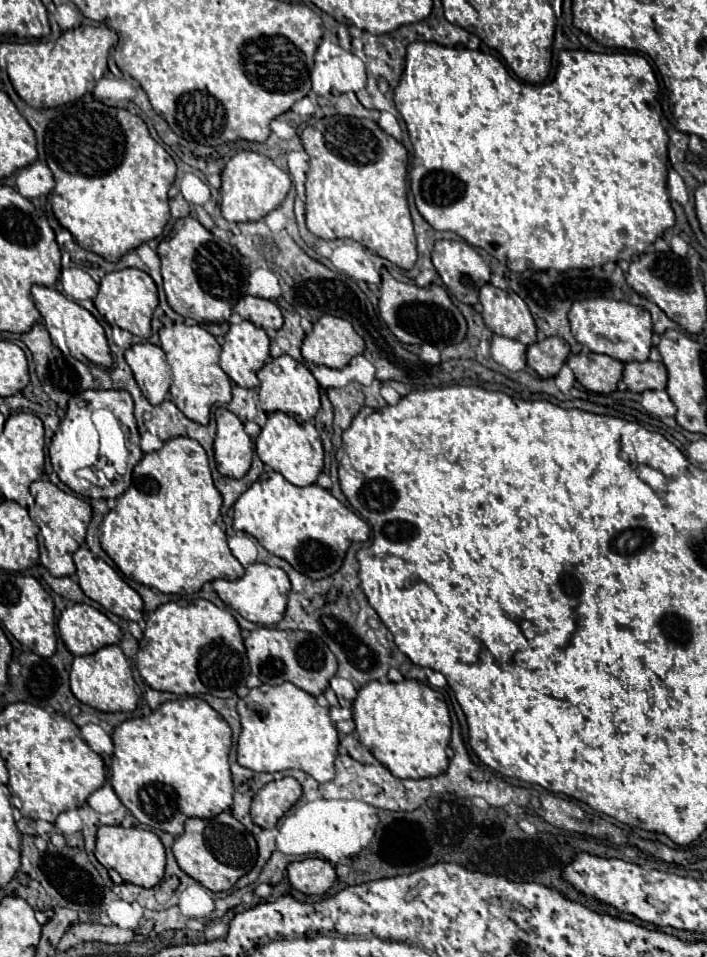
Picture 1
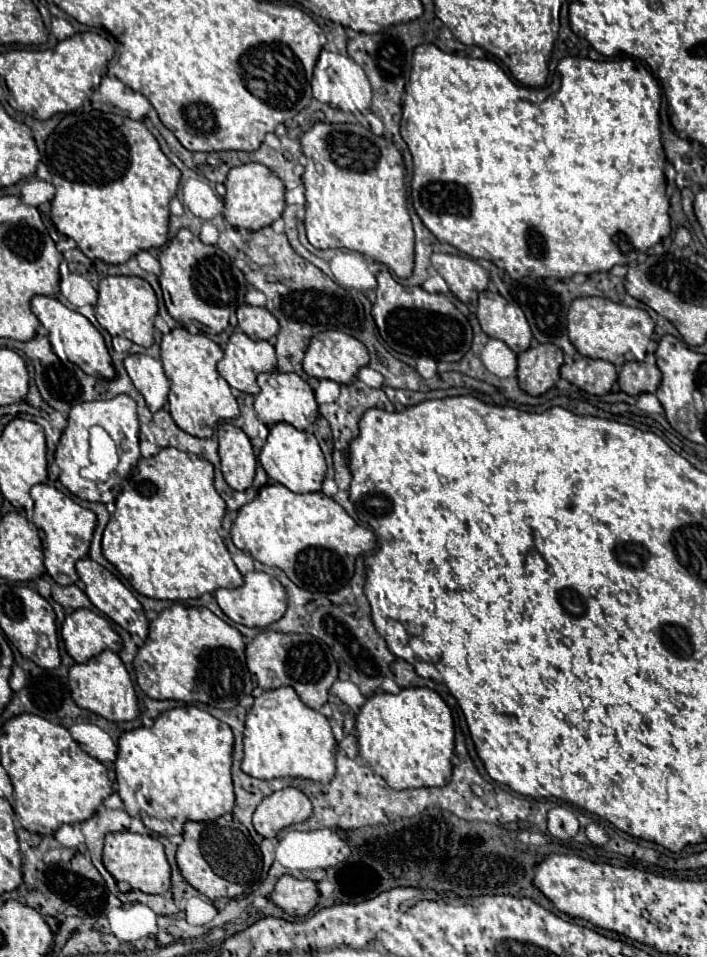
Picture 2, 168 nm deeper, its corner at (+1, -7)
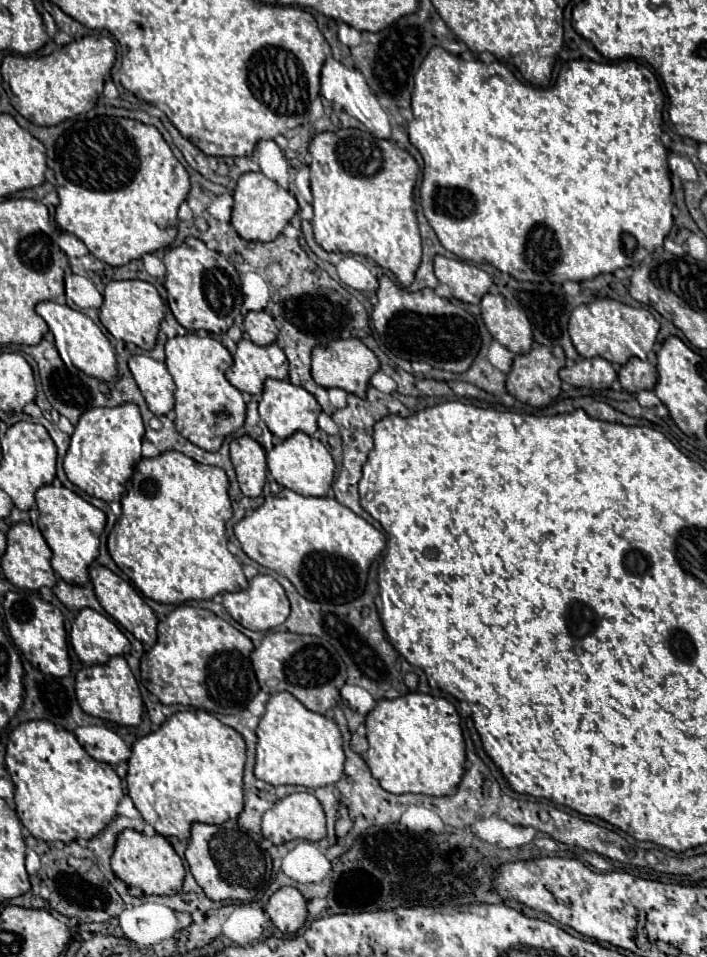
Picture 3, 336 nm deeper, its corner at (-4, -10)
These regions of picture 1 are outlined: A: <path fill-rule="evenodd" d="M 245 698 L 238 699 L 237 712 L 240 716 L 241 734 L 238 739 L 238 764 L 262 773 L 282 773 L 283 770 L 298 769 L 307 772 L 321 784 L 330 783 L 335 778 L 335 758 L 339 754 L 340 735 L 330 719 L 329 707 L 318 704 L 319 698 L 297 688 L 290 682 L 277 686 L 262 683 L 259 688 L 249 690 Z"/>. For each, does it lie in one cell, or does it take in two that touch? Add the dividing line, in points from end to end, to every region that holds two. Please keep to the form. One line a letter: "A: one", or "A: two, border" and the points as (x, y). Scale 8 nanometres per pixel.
A: one

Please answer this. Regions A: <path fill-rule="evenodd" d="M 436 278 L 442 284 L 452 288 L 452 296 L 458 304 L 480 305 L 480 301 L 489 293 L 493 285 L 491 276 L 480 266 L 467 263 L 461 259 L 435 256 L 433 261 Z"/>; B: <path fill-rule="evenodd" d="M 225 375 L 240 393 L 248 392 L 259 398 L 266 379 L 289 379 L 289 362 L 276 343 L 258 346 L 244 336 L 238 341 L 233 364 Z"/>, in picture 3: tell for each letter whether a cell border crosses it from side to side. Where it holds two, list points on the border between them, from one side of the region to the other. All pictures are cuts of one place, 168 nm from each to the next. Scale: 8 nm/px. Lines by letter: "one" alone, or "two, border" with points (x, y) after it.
A: one
B: one

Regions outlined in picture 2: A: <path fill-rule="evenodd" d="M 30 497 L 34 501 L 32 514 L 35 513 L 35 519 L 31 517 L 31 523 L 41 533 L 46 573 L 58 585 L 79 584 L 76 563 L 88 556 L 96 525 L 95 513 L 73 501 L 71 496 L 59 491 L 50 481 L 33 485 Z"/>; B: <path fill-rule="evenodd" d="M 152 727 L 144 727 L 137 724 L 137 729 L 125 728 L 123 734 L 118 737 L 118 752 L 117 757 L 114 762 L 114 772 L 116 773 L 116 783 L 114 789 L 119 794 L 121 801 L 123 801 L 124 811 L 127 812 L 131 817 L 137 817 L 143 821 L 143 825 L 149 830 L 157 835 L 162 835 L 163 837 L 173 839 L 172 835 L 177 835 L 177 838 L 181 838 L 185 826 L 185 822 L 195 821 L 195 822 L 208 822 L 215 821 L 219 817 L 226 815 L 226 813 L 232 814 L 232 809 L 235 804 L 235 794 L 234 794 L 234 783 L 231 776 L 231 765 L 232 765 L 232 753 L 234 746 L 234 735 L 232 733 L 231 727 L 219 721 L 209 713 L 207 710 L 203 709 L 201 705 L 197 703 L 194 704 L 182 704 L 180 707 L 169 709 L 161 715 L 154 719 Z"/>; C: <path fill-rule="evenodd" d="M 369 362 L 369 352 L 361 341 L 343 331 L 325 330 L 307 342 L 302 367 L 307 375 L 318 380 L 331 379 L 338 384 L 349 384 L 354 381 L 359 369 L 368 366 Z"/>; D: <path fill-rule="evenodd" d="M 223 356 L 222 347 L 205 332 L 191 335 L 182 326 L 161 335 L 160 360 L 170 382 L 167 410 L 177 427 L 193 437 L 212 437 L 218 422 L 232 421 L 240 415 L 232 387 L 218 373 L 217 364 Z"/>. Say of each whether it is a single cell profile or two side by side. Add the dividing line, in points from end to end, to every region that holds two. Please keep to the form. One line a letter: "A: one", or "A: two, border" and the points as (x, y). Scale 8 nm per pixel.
A: one
B: one
C: one
D: one

